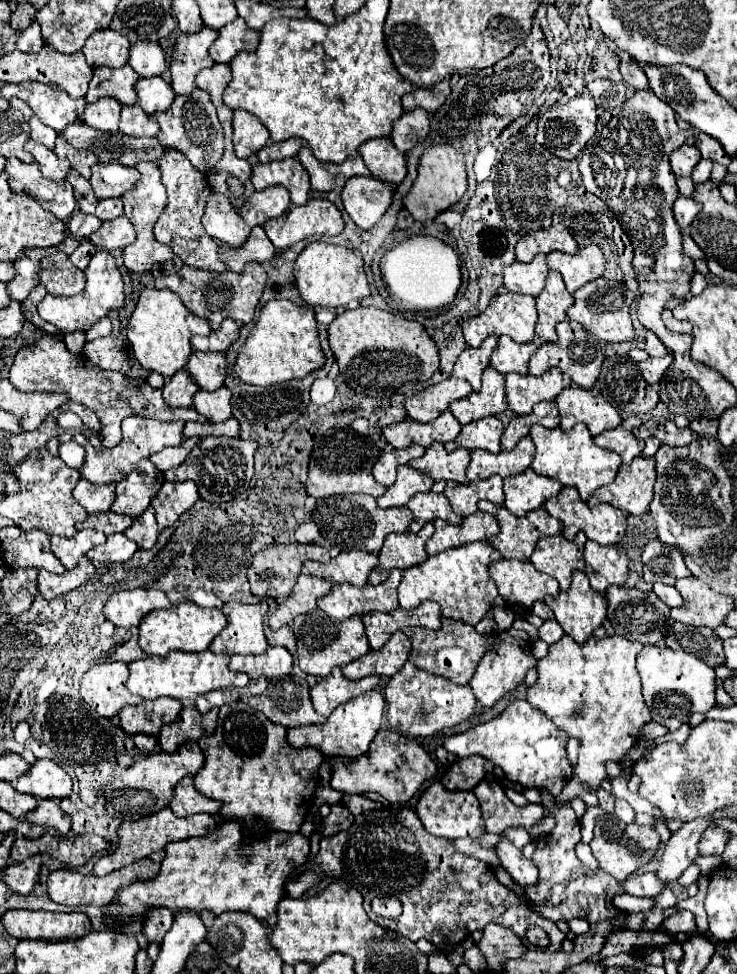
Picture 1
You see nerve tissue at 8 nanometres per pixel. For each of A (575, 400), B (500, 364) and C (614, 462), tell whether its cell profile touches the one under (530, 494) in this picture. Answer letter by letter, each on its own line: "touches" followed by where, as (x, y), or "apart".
A: apart
B: apart
C: touches (546, 476)

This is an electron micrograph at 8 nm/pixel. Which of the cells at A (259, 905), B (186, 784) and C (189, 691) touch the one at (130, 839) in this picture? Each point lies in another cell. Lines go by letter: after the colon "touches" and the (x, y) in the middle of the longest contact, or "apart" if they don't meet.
A: touches (191, 837)
B: touches (190, 815)
C: apart

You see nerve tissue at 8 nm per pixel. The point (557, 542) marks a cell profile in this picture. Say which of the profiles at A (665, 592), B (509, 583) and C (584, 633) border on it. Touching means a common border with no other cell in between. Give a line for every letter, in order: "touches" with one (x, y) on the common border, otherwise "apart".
A: apart
B: touches (546, 574)
C: touches (571, 580)

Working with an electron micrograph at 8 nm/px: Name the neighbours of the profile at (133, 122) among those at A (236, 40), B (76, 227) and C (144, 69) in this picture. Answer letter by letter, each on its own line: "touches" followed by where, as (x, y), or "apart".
A: apart
B: apart
C: apart

